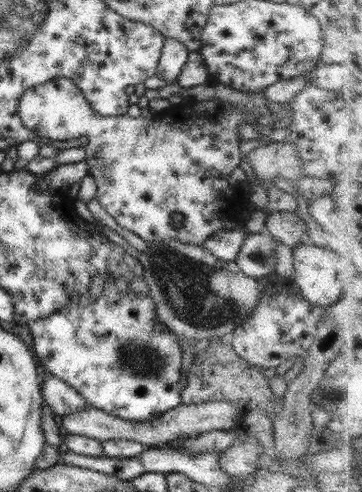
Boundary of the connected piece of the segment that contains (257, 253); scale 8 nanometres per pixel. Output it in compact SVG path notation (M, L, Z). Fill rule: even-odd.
M265 231L259 234L248 234L242 240L233 262L244 276L254 281L275 272L272 249L274 242L276 242L275 239Z

